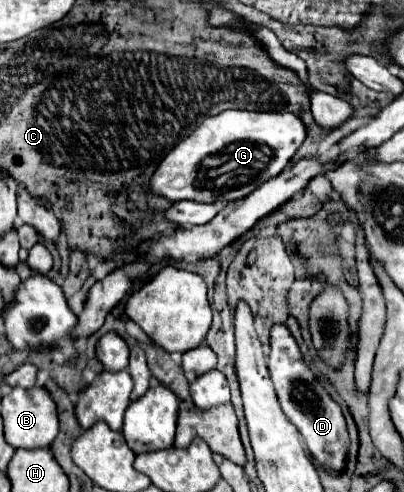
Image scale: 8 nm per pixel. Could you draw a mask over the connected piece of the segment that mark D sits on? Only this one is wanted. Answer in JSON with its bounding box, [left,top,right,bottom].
[269,325,349,471]

